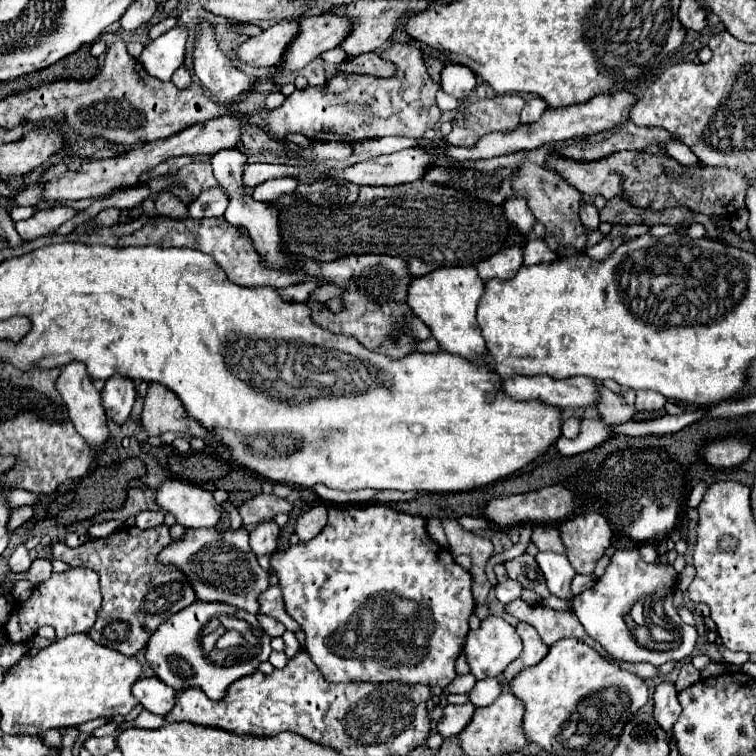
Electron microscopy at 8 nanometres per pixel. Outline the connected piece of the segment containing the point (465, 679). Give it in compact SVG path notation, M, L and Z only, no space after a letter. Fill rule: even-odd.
M469 673L469 675L463 675L463 677L455 677L453 683L449 683L447 691L449 693L465 693L465 695L469 695L469 691L473 687L475 687L475 677ZM453 687L457 687L457 689L453 689Z

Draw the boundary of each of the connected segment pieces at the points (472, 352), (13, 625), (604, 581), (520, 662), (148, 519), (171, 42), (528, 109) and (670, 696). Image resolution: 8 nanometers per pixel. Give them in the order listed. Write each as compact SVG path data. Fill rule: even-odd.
M445 267L413 279L413 283L409 285L407 303L413 313L431 329L433 337L439 341L443 351L459 355L495 373L495 361L483 343L481 329L475 319L475 309L483 293L485 283L479 279L475 267Z
M71 567L65 573L53 573L45 583L37 585L25 603L15 603L13 613L5 625L5 633L13 643L29 641L43 625L51 625L59 639L73 633L87 633L97 619L99 607L101 591L97 573L85 567Z
M637 549L615 551L595 585L573 597L573 613L587 635L599 641L603 649L619 661L651 663L655 667L663 663L683 663L695 649L697 629L683 623L673 607L675 579L677 573L671 565L645 563ZM637 605L643 605L641 617L635 613Z
M519 621L515 629L517 629L519 637L523 639L523 653L521 653L521 655L503 671L503 675L501 675L501 683L503 683L503 685L509 683L511 677L517 675L519 671L523 671L525 667L537 665L537 663L547 655L547 649L549 649L547 645L543 645L539 633L537 633L531 625Z
M141 511L141 513L135 517L135 527L139 527L139 529L149 529L149 527L161 525L161 523L163 523L163 517L165 517L163 511Z
M175 25L173 29L151 41L139 57L145 71L161 81L169 81L171 75L183 65L187 37L187 29L183 25Z
M533 97L533 99L529 99L529 101L525 103L523 111L521 111L521 123L523 123L523 125L537 123L537 121L541 119L541 115L543 115L545 109L547 109L547 105L545 105L545 101L543 101L541 97Z
M661 683L657 685L655 693L653 693L653 701L655 701L655 711L653 717L655 721L667 731L671 733L671 727L675 725L679 713L681 713L681 705L677 701L677 691L671 683Z

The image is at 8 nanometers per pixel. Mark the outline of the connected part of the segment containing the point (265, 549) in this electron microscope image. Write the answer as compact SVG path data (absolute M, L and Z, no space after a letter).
M275 521L257 525L255 531L251 531L251 549L259 557L261 555L271 555L271 553L277 551L279 539L281 539L281 529Z

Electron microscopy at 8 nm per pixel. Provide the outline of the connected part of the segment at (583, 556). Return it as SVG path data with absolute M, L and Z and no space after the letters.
M583 513L573 517L573 521L563 521L559 531L573 569L585 575L593 573L595 563L611 543L611 527L607 519L599 513Z

